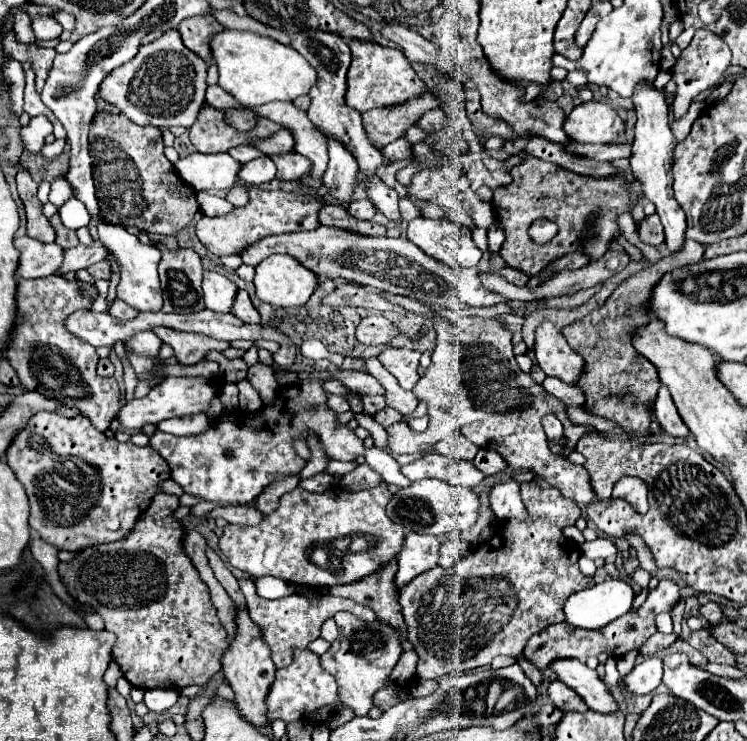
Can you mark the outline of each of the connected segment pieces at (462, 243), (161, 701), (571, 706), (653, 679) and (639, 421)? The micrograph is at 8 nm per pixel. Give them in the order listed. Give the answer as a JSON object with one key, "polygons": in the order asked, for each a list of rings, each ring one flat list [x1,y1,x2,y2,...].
{"polygons":[[[419,216,409,222,407,238,449,268,471,268,481,260,481,250,475,246,471,230,447,218,431,220]],[[151,688,151,690,145,690,145,696,143,696,143,702,147,704,147,708,151,712,165,712,169,710,171,706,175,706,175,702,179,700,179,694,173,692,173,690,165,690,165,688]],[[553,680,549,682,549,700,563,712,569,712,569,710,577,710,577,712,585,712,587,710,587,704,581,700,581,696,577,696,577,692,573,692,569,686,561,684,559,680]],[[659,656,643,658,627,676,625,676,625,690,631,694,651,694,663,676,663,664]],[[685,240,679,252,671,252,663,256,657,264,651,264,629,276,615,288,615,292,599,310,591,312,581,322,569,324,561,330,567,340,575,342,575,352,581,354,585,360,585,372,581,372,581,378,575,382,575,386,585,392,585,410,593,416,601,416,617,424,621,428,621,436,625,438,639,438,649,434,649,404,655,402,657,390,661,386,657,368,633,348,633,334,649,324,649,316,641,312,641,308,645,308,645,300,649,298,649,288,657,284,661,274,677,266,699,262,703,258,703,252,703,244,699,246,693,240]]]}

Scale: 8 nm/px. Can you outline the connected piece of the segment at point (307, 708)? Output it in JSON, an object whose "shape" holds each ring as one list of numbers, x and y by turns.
{"shape":[[297,650,295,660,289,668,277,670,275,682,269,688,269,694,265,698,267,704,267,720,283,720,285,724,289,722,299,722,307,720,323,708,337,708,339,700,339,690,337,690,337,680,331,676,327,670,321,666,321,658,309,650]]}

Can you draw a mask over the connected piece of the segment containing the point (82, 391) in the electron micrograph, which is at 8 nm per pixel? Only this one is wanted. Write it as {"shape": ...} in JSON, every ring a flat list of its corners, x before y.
{"shape":[[47,276,35,280,17,280,17,314,15,326,5,348,5,356,15,368,21,386,55,398,61,406,77,408,91,424,105,432,121,408,121,390,115,378,97,374,97,352,91,344,69,334,63,320,79,310,91,308,91,302,77,292,77,282,67,282,63,276]]}

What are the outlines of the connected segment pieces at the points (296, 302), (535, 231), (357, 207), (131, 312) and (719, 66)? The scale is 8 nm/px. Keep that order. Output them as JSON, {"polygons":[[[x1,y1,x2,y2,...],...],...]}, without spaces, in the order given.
{"polygons":[[[271,254,257,266,257,298,275,306,303,306,317,286,317,274,289,254]],[[539,218,535,220,529,227,529,236,541,246,545,242,549,242,553,236,557,234,557,224,547,220,547,218]],[[355,200,355,202,351,202,347,212,349,212,349,216,353,216,357,220,363,220,363,222,371,222,373,216,377,214,377,210,373,210,373,204,369,204,369,200]],[[115,300,109,314,119,320,133,320,133,316,137,316,139,312,135,308,129,308,129,304,125,304,123,300]],[[711,30,695,32,691,44,681,52,675,66,671,68,671,78,677,84,677,92,675,92,675,100,673,100,675,118,681,118,689,110,689,104,693,102,693,98,697,98,697,94,711,88,725,74,729,60,731,60,729,46,715,32,711,32]]]}

